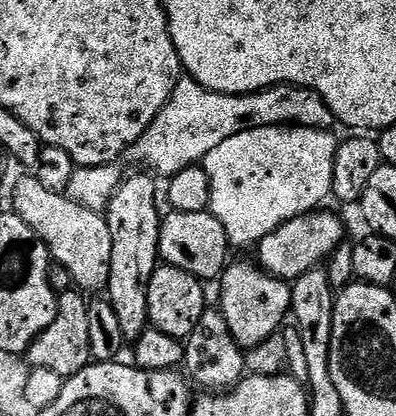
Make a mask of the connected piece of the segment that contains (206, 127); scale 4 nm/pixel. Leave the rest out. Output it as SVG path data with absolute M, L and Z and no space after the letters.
M185 75L175 91L171 91L171 99L159 111L151 127L147 127L145 134L133 144L131 157L145 161L146 170L162 173L162 178L168 179L187 167L204 162L206 155L215 151L223 139L272 125L332 130L335 118L318 93L301 85L274 85L272 89L263 89L259 93L230 95L212 93L195 78Z

